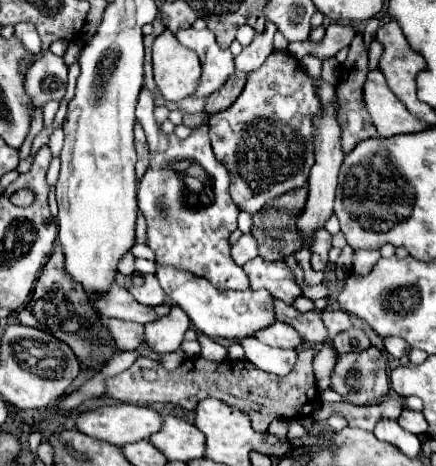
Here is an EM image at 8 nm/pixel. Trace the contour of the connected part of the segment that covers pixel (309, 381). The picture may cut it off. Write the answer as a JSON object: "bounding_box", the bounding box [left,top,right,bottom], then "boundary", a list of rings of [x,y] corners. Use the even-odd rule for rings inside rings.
{"bounding_box":[105,344,319,432],"boundary":[[[303,344],[299,348],[299,358],[295,368],[287,376],[273,376],[269,372],[261,372],[249,360],[225,360],[225,362],[207,362],[201,356],[185,360],[177,370],[167,372],[155,360],[141,356],[131,368],[123,370],[121,374],[105,380],[105,392],[109,398],[123,402],[123,404],[137,404],[149,406],[155,402],[171,402],[185,410],[193,410],[195,404],[207,396],[225,400],[225,404],[249,414],[251,424],[255,430],[265,432],[271,420],[275,418],[303,418],[311,416],[319,402],[319,390],[315,384],[313,374],[313,358],[319,354],[317,344]],[[145,368],[153,368],[157,378],[145,380]]]}

